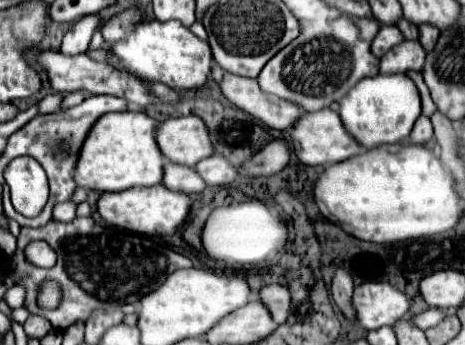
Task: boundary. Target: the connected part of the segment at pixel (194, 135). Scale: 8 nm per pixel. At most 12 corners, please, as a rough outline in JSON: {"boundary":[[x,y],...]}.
{"boundary":[[199,116],[161,122],[165,158],[195,166],[215,152]]}

